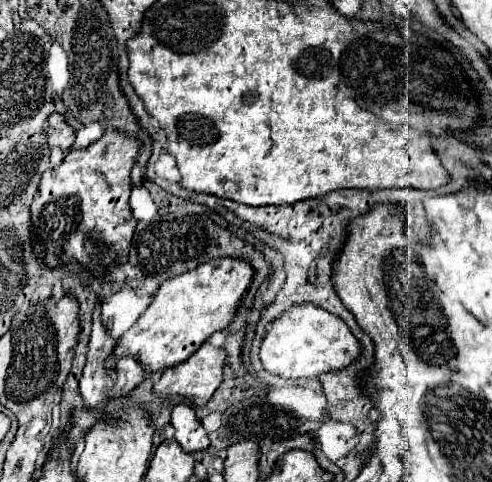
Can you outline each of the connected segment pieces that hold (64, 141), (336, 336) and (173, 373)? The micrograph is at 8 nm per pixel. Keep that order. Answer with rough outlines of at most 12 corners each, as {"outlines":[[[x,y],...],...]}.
{"outlines":[[[60,114],[48,118],[50,148],[64,152],[74,144],[74,130]],[[312,302],[286,308],[264,334],[260,362],[280,378],[350,364],[360,344]],[[204,342],[164,370],[152,394],[204,406],[222,382],[224,350]]]}

